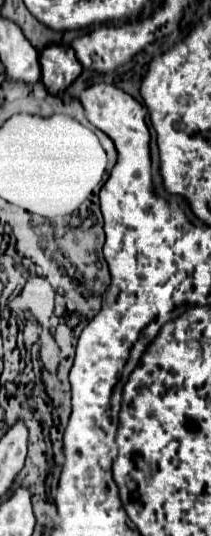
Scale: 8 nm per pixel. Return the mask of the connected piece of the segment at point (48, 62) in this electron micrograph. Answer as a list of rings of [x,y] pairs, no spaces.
[[[49,45],[39,55],[41,81],[51,93],[67,89],[81,73],[81,65],[75,57],[75,51],[69,45]]]

